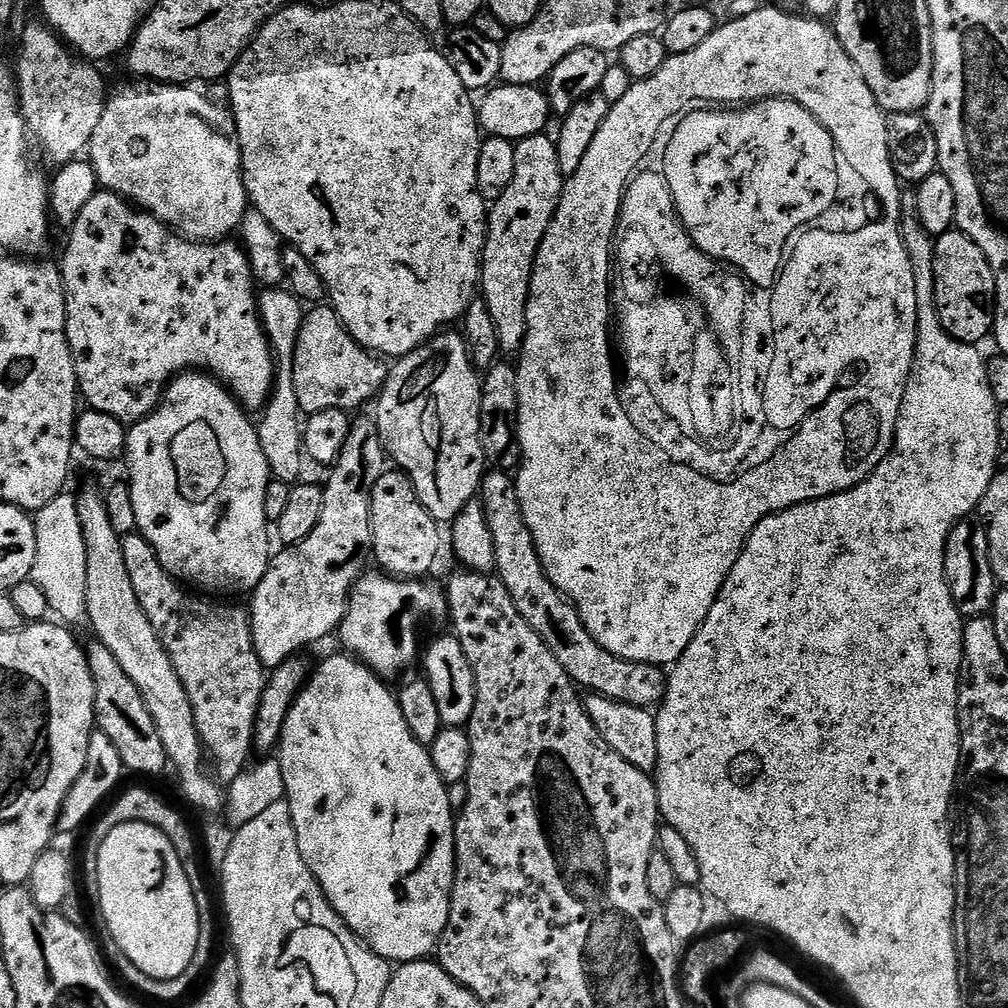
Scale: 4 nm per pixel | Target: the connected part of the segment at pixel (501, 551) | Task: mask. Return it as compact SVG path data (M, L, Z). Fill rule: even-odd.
M488 470L480 482L478 499L484 507L486 526L490 526L490 538L494 538L495 575L510 590L518 614L546 642L550 654L558 658L562 670L572 683L589 693L615 700L618 704L629 704L639 708L651 709L659 705L664 698L666 672L663 667L654 664L639 664L618 658L610 654L586 630L582 618L576 612L571 600L553 586L544 572L542 562L536 553L534 538L524 519L516 493L516 482L504 470Z

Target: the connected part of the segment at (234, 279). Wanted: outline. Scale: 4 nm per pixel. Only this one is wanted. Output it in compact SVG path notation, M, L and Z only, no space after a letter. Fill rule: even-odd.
M97 191L82 214L70 226L68 245L64 248L64 261L59 261L60 283L64 286L64 334L68 340L68 350L72 355L72 365L76 371L76 387L89 409L93 412L110 414L125 426L131 426L143 416L149 415L156 407L167 383L177 374L189 370L203 370L219 380L231 392L241 408L245 410L263 409L272 394L273 381L276 378L273 352L261 326L257 312L258 288L252 278L252 268L248 265L248 254L239 243L217 242L215 244L198 244L184 237L173 234L159 220L146 212L137 210L123 196L112 192Z

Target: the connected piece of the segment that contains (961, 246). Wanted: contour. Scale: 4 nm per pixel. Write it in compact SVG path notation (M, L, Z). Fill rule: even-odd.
M959 230L944 232L934 240L934 286L936 313L940 325L964 344L979 345L993 335L996 322L996 279L994 270L967 234Z

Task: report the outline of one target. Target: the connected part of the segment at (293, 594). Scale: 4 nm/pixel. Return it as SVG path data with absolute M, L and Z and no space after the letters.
M357 419L346 438L346 446L342 446L342 454L331 465L328 484L323 485L318 526L302 542L281 547L281 552L271 557L262 582L250 594L254 650L265 669L277 668L283 660L293 659L303 653L300 652L303 648L339 629L348 613L352 585L365 571L364 559L370 556L372 491L385 471L386 453L375 419Z

